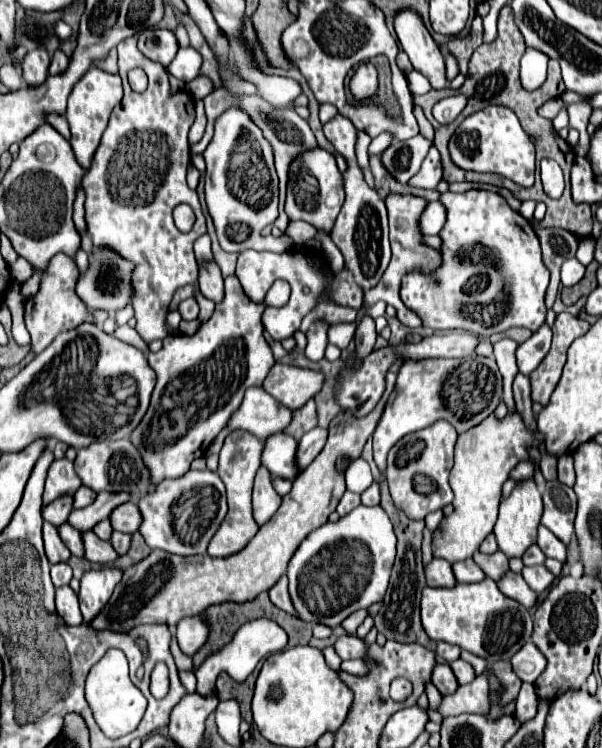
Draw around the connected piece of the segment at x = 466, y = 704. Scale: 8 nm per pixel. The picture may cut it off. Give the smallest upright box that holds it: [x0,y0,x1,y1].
[437,675,489,717]

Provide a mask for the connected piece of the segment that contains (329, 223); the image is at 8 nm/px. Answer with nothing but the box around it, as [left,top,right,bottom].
[285,149,345,233]

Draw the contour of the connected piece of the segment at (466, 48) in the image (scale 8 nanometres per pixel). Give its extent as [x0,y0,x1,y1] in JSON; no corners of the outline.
[447,15,483,73]

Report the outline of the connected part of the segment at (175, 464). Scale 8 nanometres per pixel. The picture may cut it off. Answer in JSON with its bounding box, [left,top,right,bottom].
[131,277,275,483]

